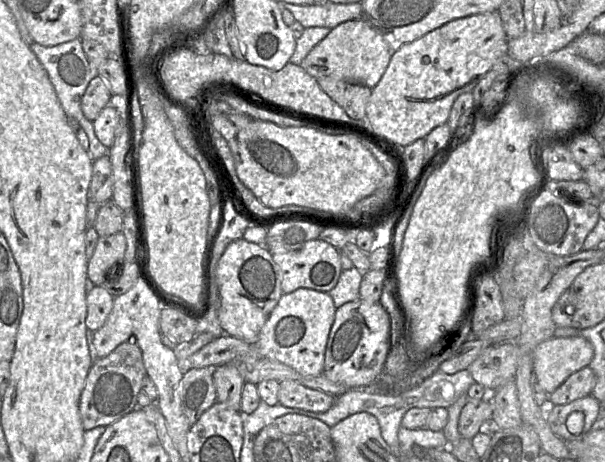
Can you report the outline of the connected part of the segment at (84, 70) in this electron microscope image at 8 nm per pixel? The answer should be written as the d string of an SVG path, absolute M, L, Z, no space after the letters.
M77 38L53 47L45 47L34 42L30 46L30 49L36 55L42 66L45 68L67 117L77 120L87 134L89 139L88 153L91 158L93 160L96 160L105 155L109 156L109 148L104 146L98 140L94 131L93 122L84 116L81 109L81 99L90 81L97 75L96 67L93 67L91 65L83 51L82 40L80 38Z

